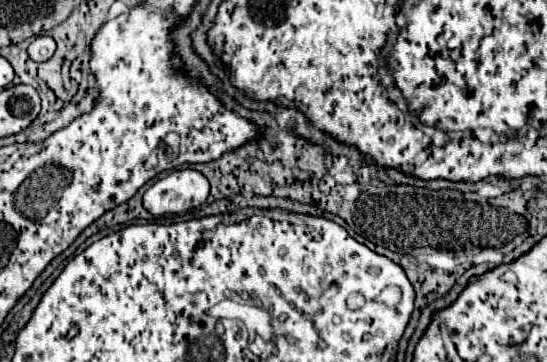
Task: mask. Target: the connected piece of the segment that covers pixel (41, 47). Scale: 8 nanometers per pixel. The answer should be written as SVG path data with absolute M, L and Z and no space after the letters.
M39 36L29 44L27 52L29 52L31 60L45 62L55 54L55 40L51 36Z

